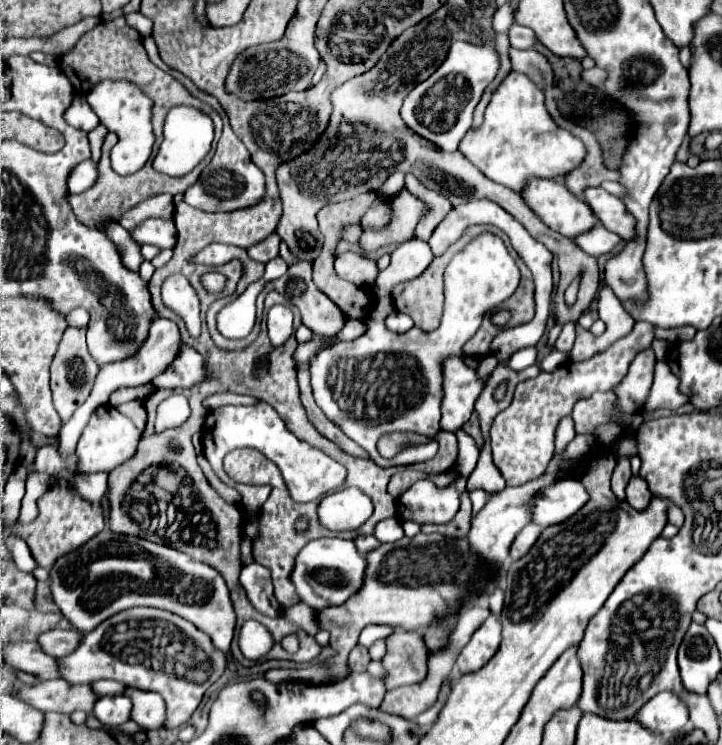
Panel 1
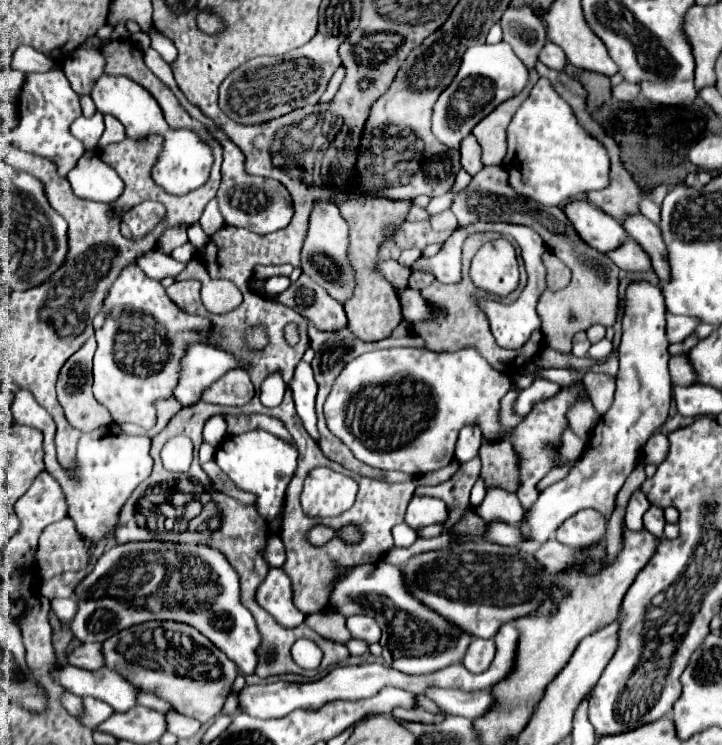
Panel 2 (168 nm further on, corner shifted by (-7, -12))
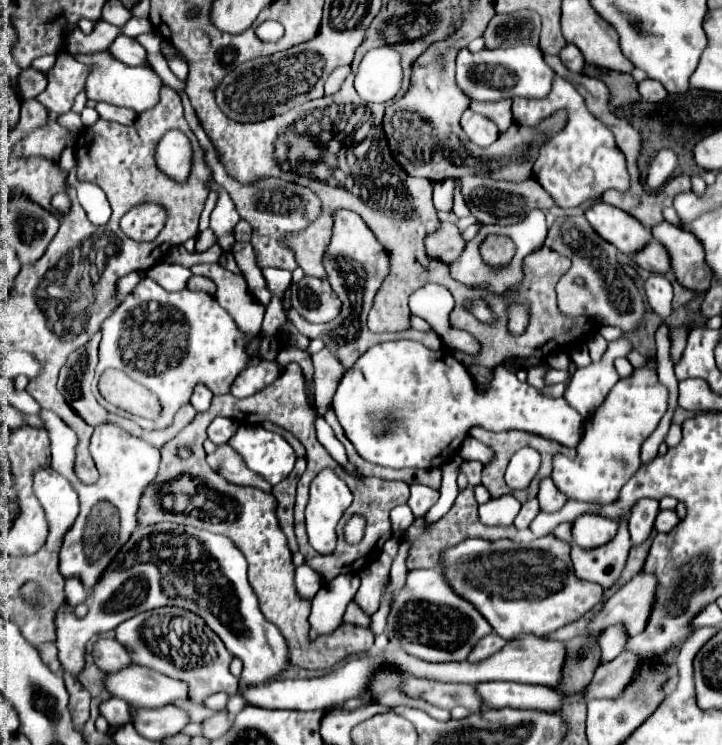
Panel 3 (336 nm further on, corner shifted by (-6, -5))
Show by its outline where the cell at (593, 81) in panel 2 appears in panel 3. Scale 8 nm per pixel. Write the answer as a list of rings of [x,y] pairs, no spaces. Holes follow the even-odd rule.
[[[605,71],[603,81],[611,89],[611,103],[615,107],[627,107],[627,105],[639,101],[637,81],[631,75],[617,73],[617,71]]]

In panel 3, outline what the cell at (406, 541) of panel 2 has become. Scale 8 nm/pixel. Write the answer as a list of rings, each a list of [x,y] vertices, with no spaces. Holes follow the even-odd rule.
[[[399,505],[395,509],[391,509],[391,525],[393,525],[393,535],[399,539],[403,535],[403,531],[407,529],[407,525],[411,525],[413,521],[413,511],[407,505]]]

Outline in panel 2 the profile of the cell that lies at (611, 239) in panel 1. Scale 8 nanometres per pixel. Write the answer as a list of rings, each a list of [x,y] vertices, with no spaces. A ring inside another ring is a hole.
[[[626,240],[622,246],[606,252],[606,256],[620,270],[628,270],[628,272],[644,272],[644,270],[650,270],[648,256],[644,256],[644,250],[636,242],[632,242],[632,240]]]

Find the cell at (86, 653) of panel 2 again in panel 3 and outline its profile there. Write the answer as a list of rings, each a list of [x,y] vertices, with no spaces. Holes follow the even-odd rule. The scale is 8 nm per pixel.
[[[113,637],[97,639],[91,655],[93,655],[93,661],[97,663],[97,667],[105,673],[117,673],[117,671],[127,669],[131,665],[129,649],[119,645],[119,641]]]

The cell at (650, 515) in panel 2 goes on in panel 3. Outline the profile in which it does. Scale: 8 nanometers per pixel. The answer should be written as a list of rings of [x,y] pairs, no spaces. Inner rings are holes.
[[[659,511],[657,519],[655,519],[655,531],[659,533],[669,533],[671,529],[675,529],[679,525],[679,515],[675,511]]]

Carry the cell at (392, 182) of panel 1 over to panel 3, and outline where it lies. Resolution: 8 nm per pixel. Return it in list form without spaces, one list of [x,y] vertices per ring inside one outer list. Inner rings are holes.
[[[454,178],[435,182],[433,186],[433,203],[437,210],[451,212],[453,207]]]

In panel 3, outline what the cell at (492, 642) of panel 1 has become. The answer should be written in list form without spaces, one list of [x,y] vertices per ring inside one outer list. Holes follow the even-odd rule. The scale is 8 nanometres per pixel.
[[[491,633],[491,637],[487,637],[485,641],[481,641],[473,651],[471,651],[471,657],[469,657],[469,661],[471,663],[477,663],[477,661],[483,661],[485,657],[491,657],[491,655],[495,655],[497,651],[501,651],[503,647],[505,647],[505,639],[503,637],[499,637],[497,633]]]

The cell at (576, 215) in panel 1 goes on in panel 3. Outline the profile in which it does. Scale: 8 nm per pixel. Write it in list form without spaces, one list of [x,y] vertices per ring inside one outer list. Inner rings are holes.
[[[603,201],[587,209],[585,215],[593,229],[625,255],[639,253],[653,239],[651,231],[643,227],[633,215]]]

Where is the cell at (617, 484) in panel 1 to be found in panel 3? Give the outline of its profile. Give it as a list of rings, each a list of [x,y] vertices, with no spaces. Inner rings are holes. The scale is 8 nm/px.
[[[641,499],[633,505],[629,519],[629,533],[633,545],[641,545],[651,535],[657,513],[659,513],[659,501],[655,499]]]

